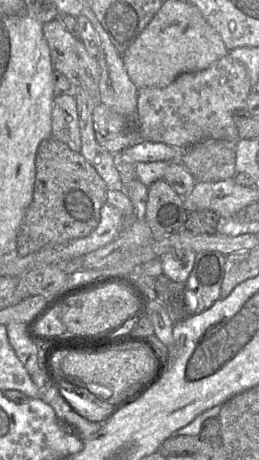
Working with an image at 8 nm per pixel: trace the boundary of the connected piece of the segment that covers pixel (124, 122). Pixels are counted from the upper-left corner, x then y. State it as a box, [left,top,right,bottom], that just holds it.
[92,102,143,154]

